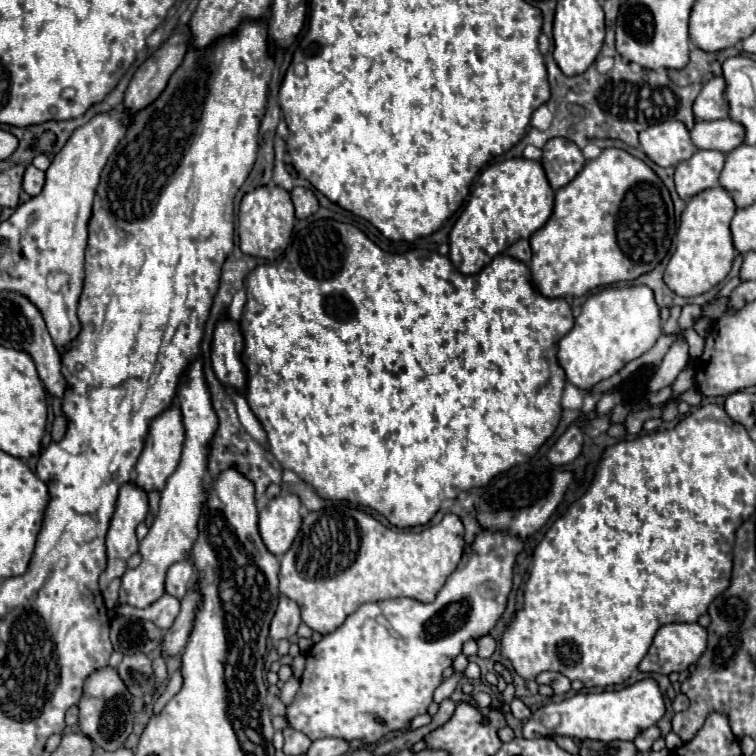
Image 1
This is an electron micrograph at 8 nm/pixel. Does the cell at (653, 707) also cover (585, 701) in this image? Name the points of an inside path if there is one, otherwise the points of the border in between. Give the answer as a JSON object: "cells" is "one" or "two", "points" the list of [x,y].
{"cells":"one","points":[[619,704]]}

